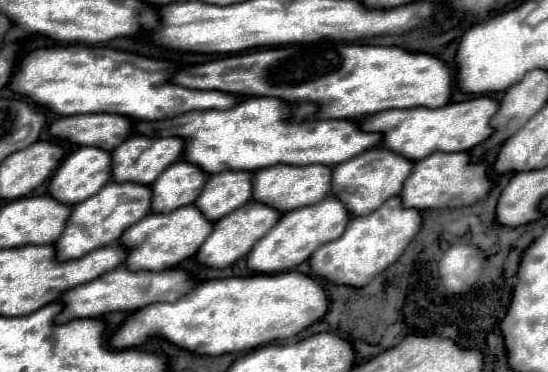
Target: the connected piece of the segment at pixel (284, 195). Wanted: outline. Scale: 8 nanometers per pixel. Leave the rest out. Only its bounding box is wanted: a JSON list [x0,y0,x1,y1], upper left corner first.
[253,166,331,212]

